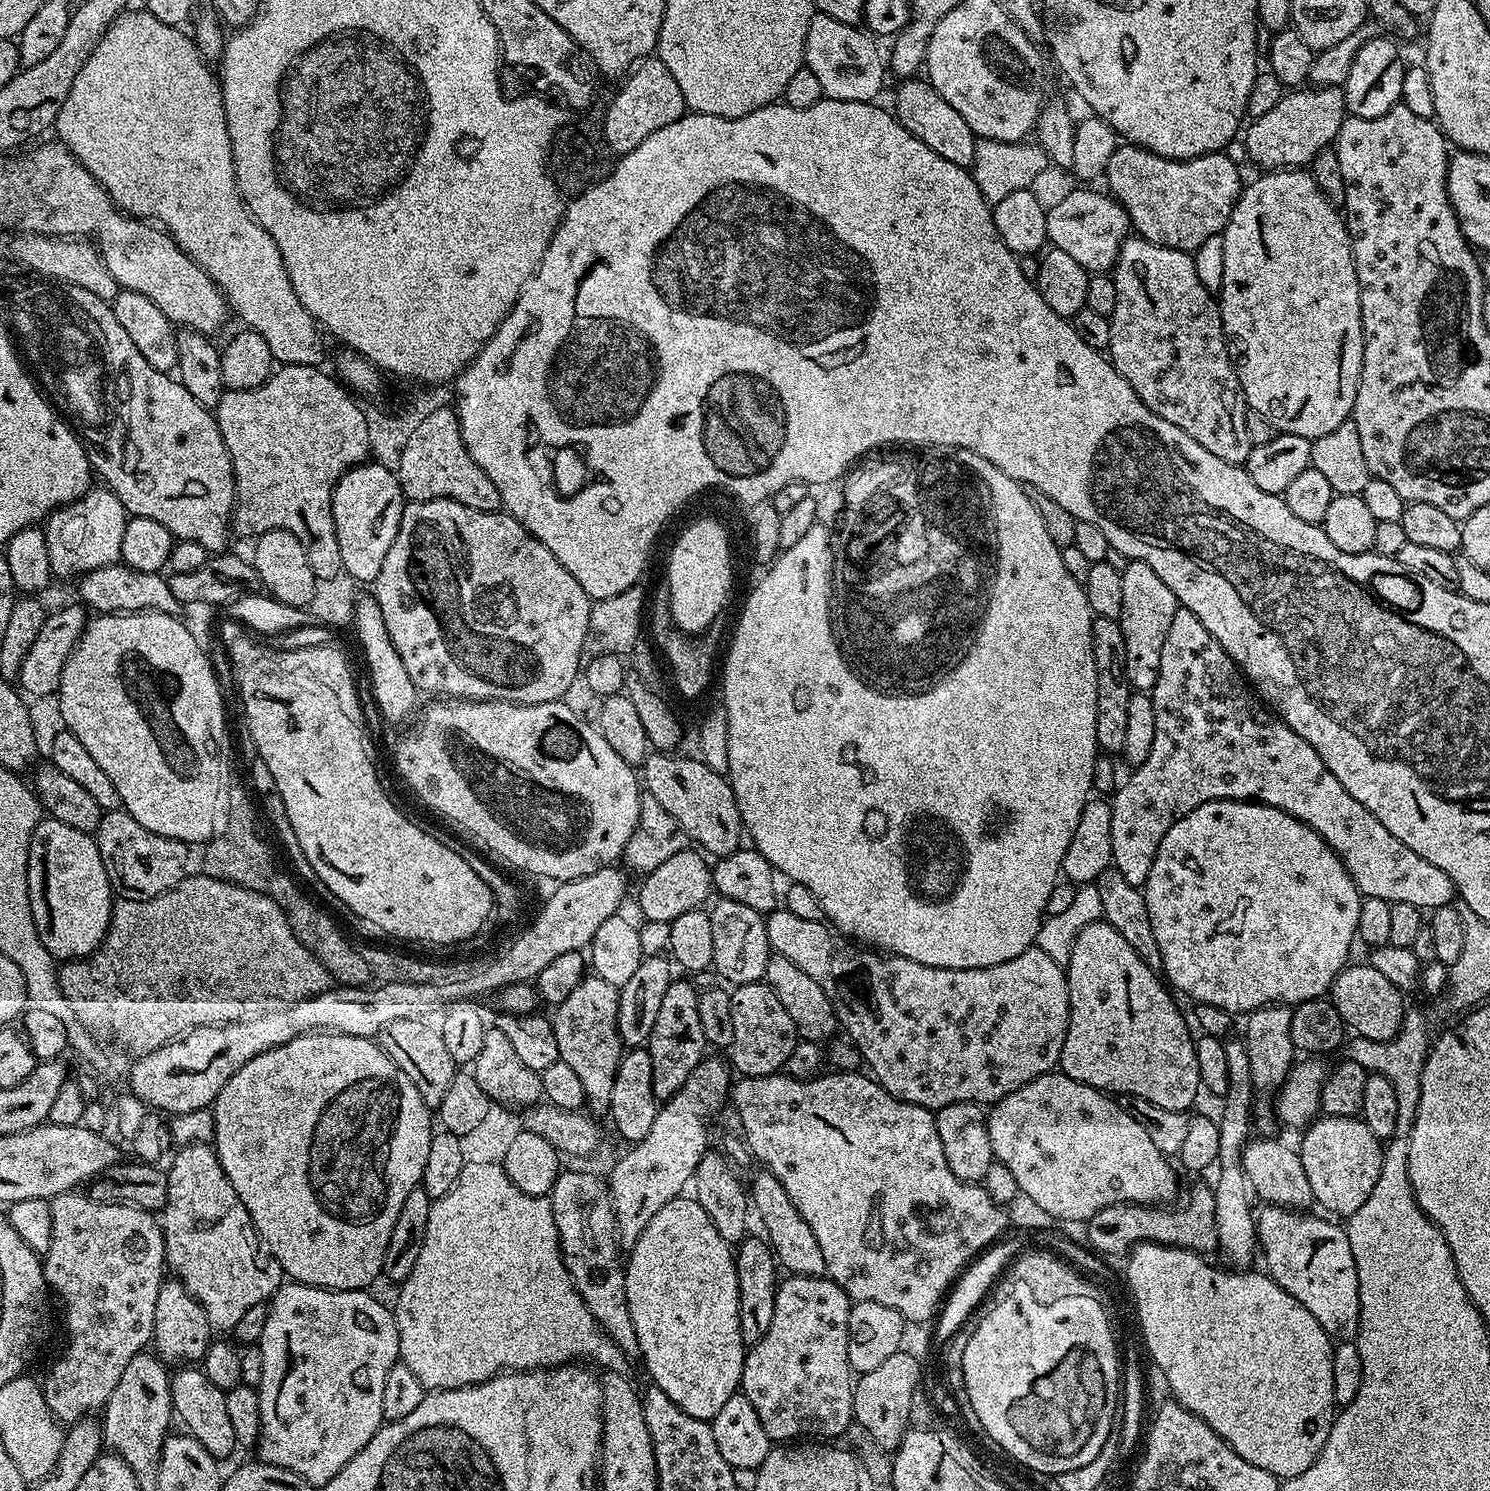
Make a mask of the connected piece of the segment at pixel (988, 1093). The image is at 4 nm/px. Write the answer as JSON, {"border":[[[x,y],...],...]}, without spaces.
{"border":[[[777,910],[767,913],[764,921],[768,935],[769,949],[777,956],[790,958],[798,970],[810,974],[822,990],[826,990],[826,998],[836,1011],[836,1018],[841,1029],[848,1031],[847,1039],[854,1045],[857,1053],[868,1063],[867,1071],[892,1096],[904,1100],[907,1104],[917,1104],[929,1110],[939,1110],[950,1106],[954,1102],[975,1102],[981,1106],[991,1106],[1006,1098],[1014,1090],[1026,1086],[1034,1078],[1044,1072],[1053,1071],[1059,1065],[1062,1046],[1068,1029],[1068,1011],[1070,998],[1068,997],[1068,973],[1058,966],[1042,950],[1035,946],[1027,948],[1018,958],[1010,958],[1010,962],[998,962],[998,966],[985,968],[935,968],[914,962],[905,956],[881,954],[876,950],[869,950],[864,946],[857,946],[847,936],[840,935],[835,928],[829,926],[824,920],[807,920],[798,918],[798,914],[790,914],[787,910]]]}

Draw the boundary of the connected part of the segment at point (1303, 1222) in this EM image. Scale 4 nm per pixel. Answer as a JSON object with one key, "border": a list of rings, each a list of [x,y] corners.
{"border":[[[1277,1204],[1261,1207],[1256,1216],[1256,1239],[1262,1249],[1263,1267],[1267,1275],[1272,1277],[1290,1298],[1298,1298],[1314,1318],[1318,1318],[1318,1326],[1326,1330],[1326,1334],[1337,1341],[1352,1340],[1360,1329],[1360,1299],[1358,1298],[1358,1266],[1354,1266],[1354,1250],[1350,1250],[1350,1238],[1343,1227],[1340,1228],[1335,1219],[1323,1215],[1311,1216],[1311,1211],[1294,1208],[1279,1208]]]}

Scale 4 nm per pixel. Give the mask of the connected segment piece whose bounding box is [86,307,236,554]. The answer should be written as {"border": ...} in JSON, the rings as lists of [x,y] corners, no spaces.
{"border":[[[112,307],[105,309],[105,316],[101,315],[98,323],[100,326],[97,329],[97,337],[99,340],[104,340],[104,348],[108,348],[108,356],[128,356],[128,372],[124,372],[124,376],[128,376],[128,380],[132,380],[132,388],[124,388],[124,392],[128,392],[128,404],[124,404],[124,416],[128,416],[128,452],[124,452],[124,468],[116,468],[116,456],[112,456],[112,460],[108,460],[108,456],[100,456],[99,446],[89,444],[86,448],[88,461],[92,463],[99,479],[101,476],[104,479],[101,481],[115,492],[116,497],[122,502],[122,506],[128,511],[129,517],[154,518],[154,522],[162,522],[162,526],[166,526],[166,530],[170,530],[177,541],[193,540],[198,542],[198,546],[205,548],[209,554],[223,553],[227,549],[224,547],[228,544],[228,528],[230,532],[230,525],[234,520],[236,479],[232,473],[232,459],[216,425],[215,415],[209,409],[204,408],[202,402],[198,402],[198,398],[194,398],[194,394],[190,394],[190,390],[186,390],[186,386],[180,384],[179,379],[173,378],[167,372],[154,370],[154,366],[150,366],[150,362],[146,362],[146,358],[142,358],[142,354],[138,354],[138,346],[134,346],[134,342],[130,342],[130,334],[126,334],[126,330],[122,330],[122,322],[118,322]]]}

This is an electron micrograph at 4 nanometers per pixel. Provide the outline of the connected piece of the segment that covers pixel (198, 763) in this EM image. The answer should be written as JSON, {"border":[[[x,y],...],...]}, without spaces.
{"border":[[[130,612],[127,614],[100,614],[84,629],[83,637],[68,660],[60,679],[58,693],[64,727],[86,746],[87,752],[106,770],[110,782],[118,789],[118,798],[123,811],[131,814],[138,823],[146,826],[159,836],[183,840],[189,846],[203,845],[211,838],[216,825],[216,810],[221,807],[224,790],[224,766],[222,753],[224,748],[224,696],[220,693],[220,684],[216,681],[216,672],[204,653],[203,643],[190,634],[188,624],[180,616],[170,616],[161,612]]]}

